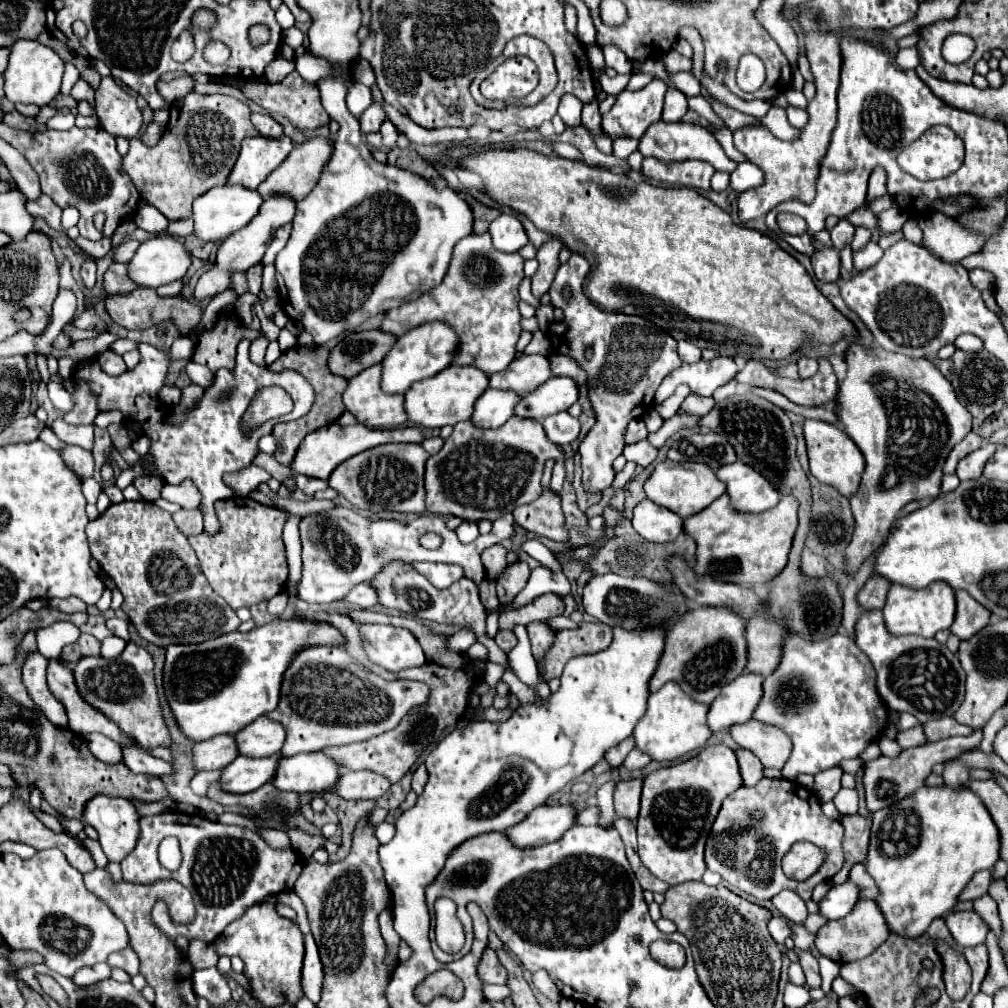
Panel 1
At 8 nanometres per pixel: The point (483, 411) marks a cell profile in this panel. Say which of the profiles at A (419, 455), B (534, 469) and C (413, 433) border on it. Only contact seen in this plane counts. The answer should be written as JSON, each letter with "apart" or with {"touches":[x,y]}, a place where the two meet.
{"A":"apart","B":{"touches":[490,428]},"C":"apart"}

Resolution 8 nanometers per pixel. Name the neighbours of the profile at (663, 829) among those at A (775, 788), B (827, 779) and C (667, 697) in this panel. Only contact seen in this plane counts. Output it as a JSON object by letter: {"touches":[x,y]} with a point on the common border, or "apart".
{"A":{"touches":[713,823]},"B":"apart","C":{"touches":[698,750]}}

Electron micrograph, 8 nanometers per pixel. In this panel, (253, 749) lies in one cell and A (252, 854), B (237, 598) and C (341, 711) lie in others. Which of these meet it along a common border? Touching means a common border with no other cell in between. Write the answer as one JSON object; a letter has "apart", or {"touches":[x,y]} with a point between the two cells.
{"A":"apart","B":"apart","C":{"touches":[283,726]}}

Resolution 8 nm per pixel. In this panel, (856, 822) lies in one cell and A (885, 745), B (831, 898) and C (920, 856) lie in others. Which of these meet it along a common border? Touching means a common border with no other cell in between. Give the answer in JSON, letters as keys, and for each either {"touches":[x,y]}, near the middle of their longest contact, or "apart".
{"A":"apart","B":{"touches":[840,883]},"C":{"touches":[869,839]}}

